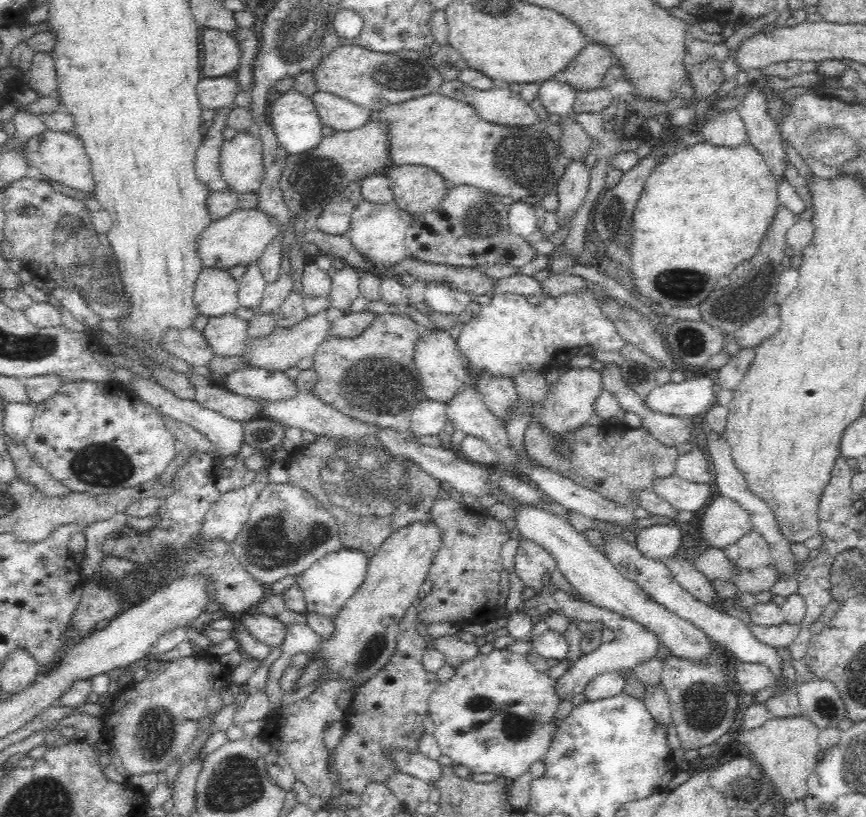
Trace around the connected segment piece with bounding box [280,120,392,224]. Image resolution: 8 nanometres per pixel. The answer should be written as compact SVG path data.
M370 120L351 131L334 131L324 137L316 148L288 155L280 186L291 215L304 216L313 224L323 208L352 182L360 182L390 166L388 123Z

